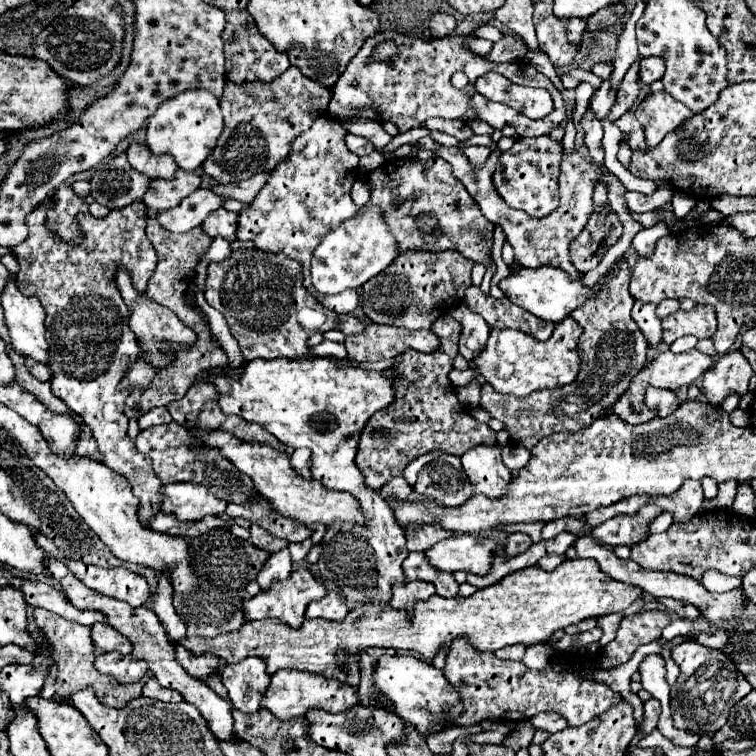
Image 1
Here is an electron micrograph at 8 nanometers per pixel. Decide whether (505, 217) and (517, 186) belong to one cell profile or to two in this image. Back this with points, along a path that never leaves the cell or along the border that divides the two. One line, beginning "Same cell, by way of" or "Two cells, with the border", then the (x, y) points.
Two cells, with the border (492, 175), (492, 183), (495, 185), (495, 190), (499, 194), (500, 199), (503, 199), (509, 208), (526, 212), (531, 218), (535, 218)

